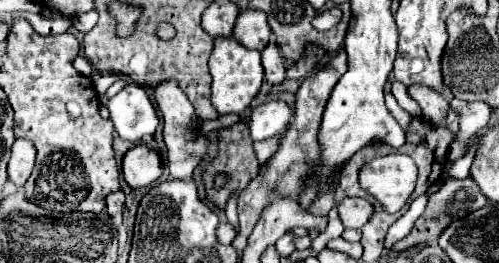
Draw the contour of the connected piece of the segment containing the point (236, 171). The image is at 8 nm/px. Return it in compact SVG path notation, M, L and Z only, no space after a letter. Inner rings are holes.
M244 123L232 125L232 129L220 129L218 141L220 141L220 153L218 153L216 159L212 160L207 170L203 173L203 181L208 201L212 205L216 205L218 209L224 209L224 205L228 201L228 195L232 191L246 189L248 183L258 175L258 159L256 159L254 147L252 147L250 131L248 131L248 127ZM217 175L224 175L228 179L221 189L215 189L214 187L214 179L216 179Z

